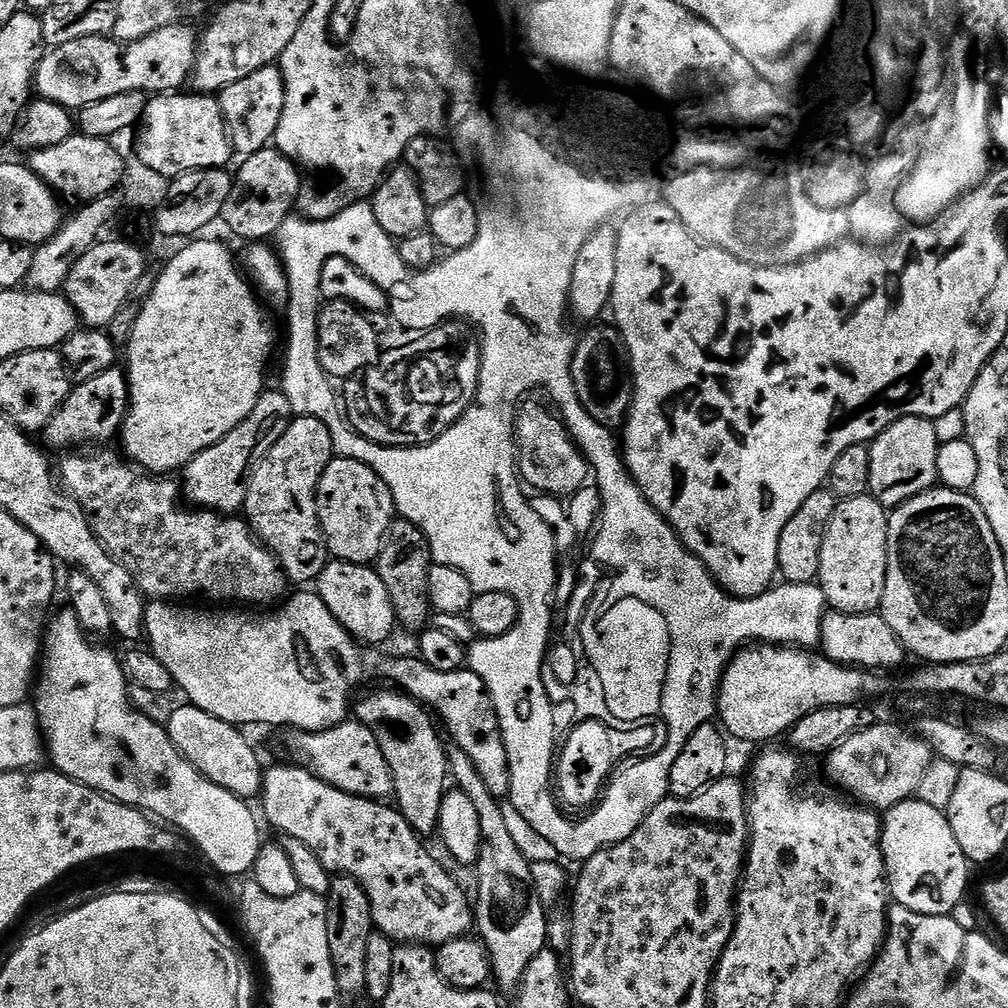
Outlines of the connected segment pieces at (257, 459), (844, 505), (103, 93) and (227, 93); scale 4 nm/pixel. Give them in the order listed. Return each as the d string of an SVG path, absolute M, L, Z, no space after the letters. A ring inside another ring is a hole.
M265 390L246 422L230 430L230 434L226 434L222 442L210 446L210 450L202 450L198 458L194 458L182 469L183 499L189 505L199 506L215 514L239 513L246 502L252 470L260 465L270 446L282 438L293 416L292 407L288 405L283 391Z
M870 494L837 503L822 538L818 577L829 609L846 614L879 613L882 590L886 590L889 515L889 509L882 507Z
M184 22L171 24L162 30L156 30L154 34L148 34L146 38L125 43L124 53L121 56L121 45L108 36L78 38L74 42L49 47L36 63L35 95L41 100L49 100L63 108L79 110L86 106L94 106L94 102L106 102L106 98L118 98L119 95L131 92L143 92L152 98L179 93L182 89L180 87L189 83L198 47L197 29L187 28L186 25Z
M269 66L242 78L242 82L234 82L218 93L217 104L219 124L223 129L226 142L231 151L240 158L247 158L265 151L273 143L276 122L284 105L284 82L280 77L280 69Z

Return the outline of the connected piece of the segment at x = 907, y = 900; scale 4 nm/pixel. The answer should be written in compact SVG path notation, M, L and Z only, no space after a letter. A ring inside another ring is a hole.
M915 798L887 809L882 816L882 854L888 890L899 907L927 916L951 916L954 906L966 900L970 862L941 809Z

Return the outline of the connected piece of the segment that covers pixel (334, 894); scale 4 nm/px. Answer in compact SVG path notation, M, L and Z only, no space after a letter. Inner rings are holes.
M333 875L332 886L326 897L328 904L328 926L330 958L333 960L334 974L341 993L364 992L366 986L366 945L374 931L370 898L366 890L354 878Z

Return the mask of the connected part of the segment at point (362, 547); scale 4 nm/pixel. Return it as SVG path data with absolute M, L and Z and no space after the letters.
M337 455L326 466L316 487L316 509L328 551L337 560L371 565L384 549L394 519L392 495L370 466Z

